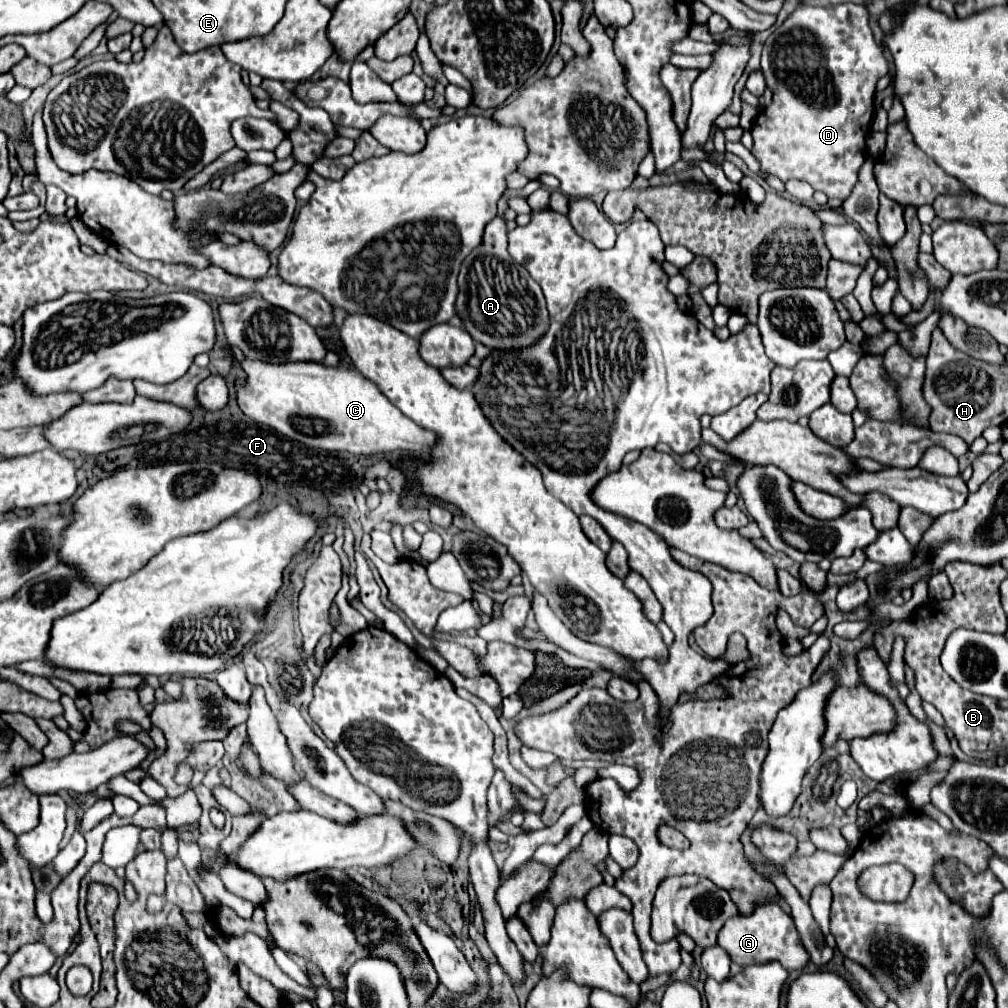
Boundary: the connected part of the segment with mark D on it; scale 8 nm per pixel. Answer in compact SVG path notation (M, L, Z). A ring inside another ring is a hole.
M839 4L831 8L799 6L767 38L761 56L761 70L773 92L771 106L761 112L761 118L751 128L751 154L761 164L761 174L777 176L781 182L793 178L805 180L813 190L825 192L827 198L847 200L847 194L851 194L865 162L865 138L875 110L875 84L887 74L887 60L873 38L867 8L857 4Z

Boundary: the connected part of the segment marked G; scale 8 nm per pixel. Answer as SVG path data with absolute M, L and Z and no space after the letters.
M777 904L759 906L749 916L729 918L719 932L719 946L727 950L731 962L739 966L765 964L777 960L785 970L795 972L795 970L803 970L805 964L809 962L809 954L805 952L803 942L799 942L799 934L795 930L791 916L785 910L781 910Z

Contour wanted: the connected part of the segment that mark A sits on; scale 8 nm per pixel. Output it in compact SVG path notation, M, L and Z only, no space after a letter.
M497 216L487 224L481 246L463 260L457 284L457 316L463 320L465 330L475 342L493 350L521 350L539 342L543 332L549 330L549 314L539 284L531 280L507 250L507 228L503 216Z

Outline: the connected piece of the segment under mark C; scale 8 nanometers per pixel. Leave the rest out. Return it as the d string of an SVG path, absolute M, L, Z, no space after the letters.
M243 360L241 368L247 374L245 388L237 390L239 408L259 424L265 424L287 438L301 442L317 450L345 450L353 454L381 454L391 450L407 450L415 454L427 452L435 444L435 434L419 428L413 420L401 414L381 392L357 370L325 368L315 362L293 362L293 364L267 364L255 360Z

